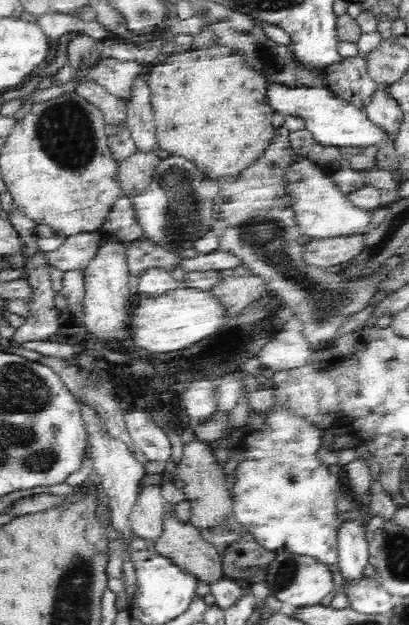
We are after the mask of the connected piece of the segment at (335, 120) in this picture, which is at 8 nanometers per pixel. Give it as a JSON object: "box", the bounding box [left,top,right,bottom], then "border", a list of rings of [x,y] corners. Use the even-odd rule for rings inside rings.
{"box":[264,84,387,147],"border":[[[269,84],[264,90],[268,106],[284,117],[297,117],[305,122],[305,129],[312,133],[315,141],[331,147],[381,147],[387,143],[387,135],[375,128],[367,119],[367,114],[351,106],[347,101],[334,96],[328,88],[287,88]]]}

